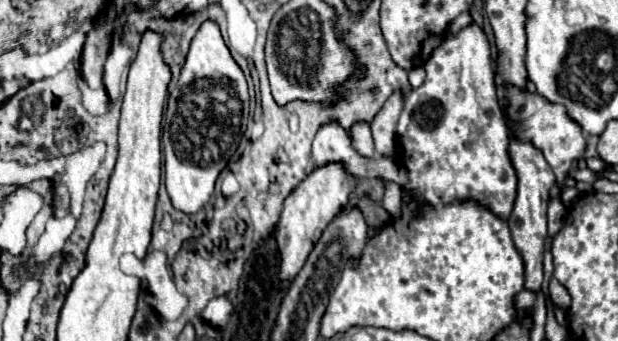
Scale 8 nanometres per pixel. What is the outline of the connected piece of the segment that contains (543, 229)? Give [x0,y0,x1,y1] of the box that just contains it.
[509,134,555,292]

